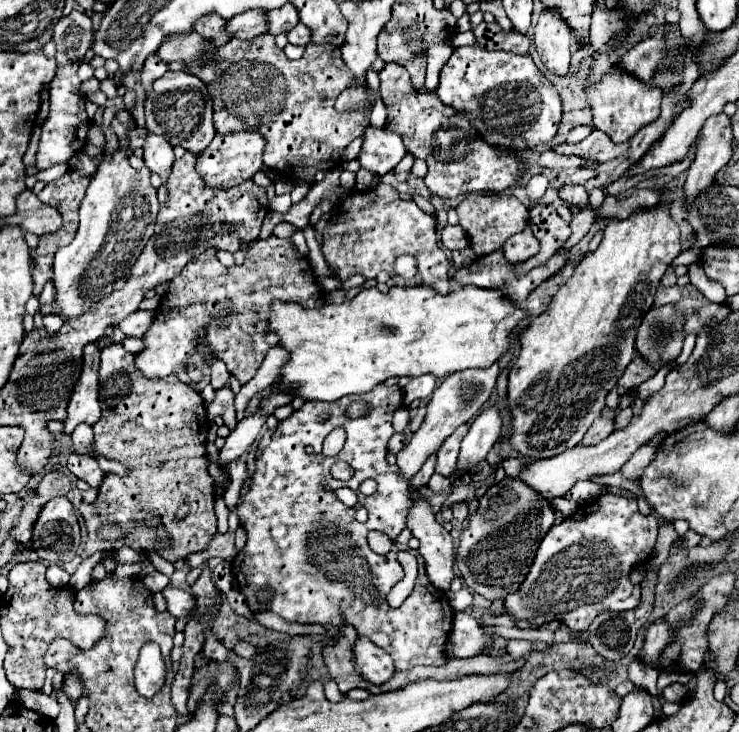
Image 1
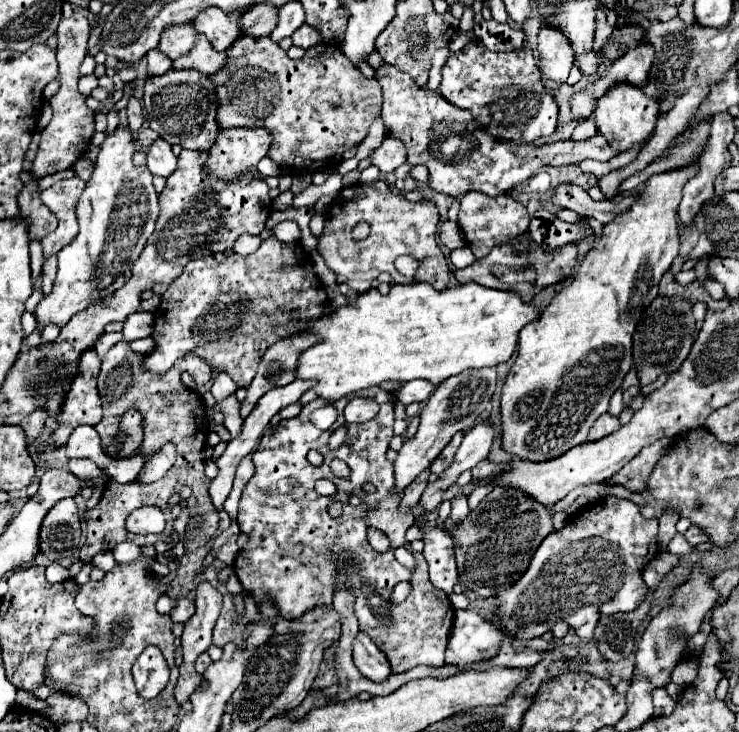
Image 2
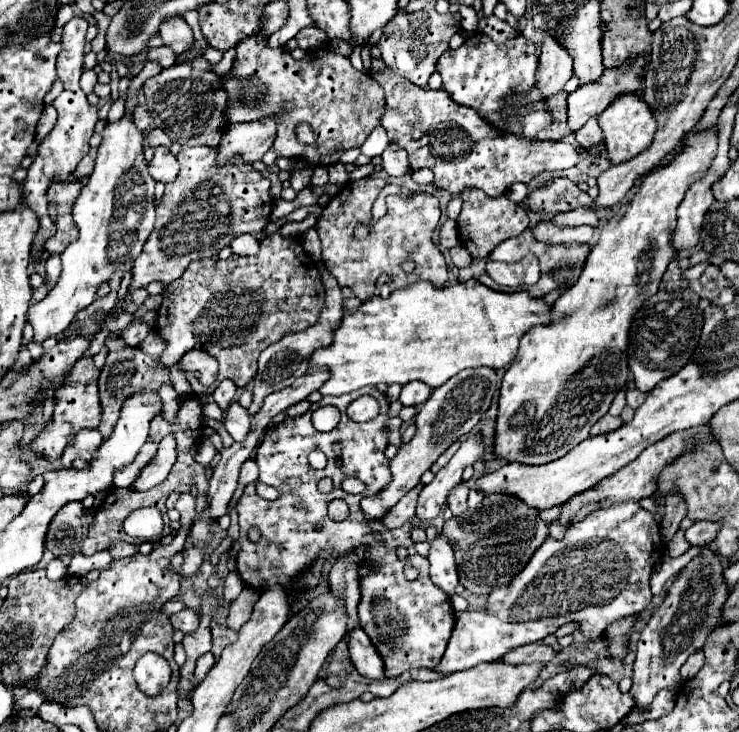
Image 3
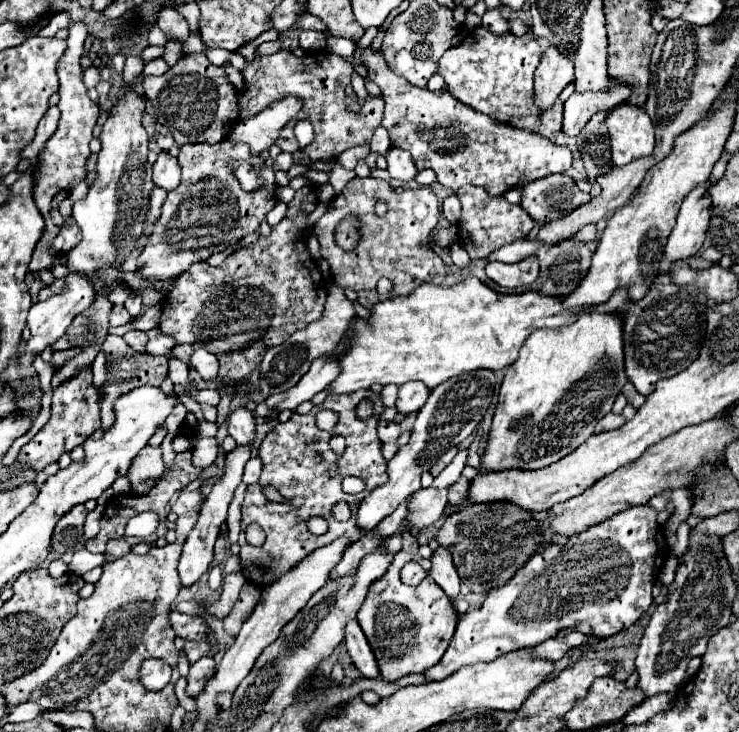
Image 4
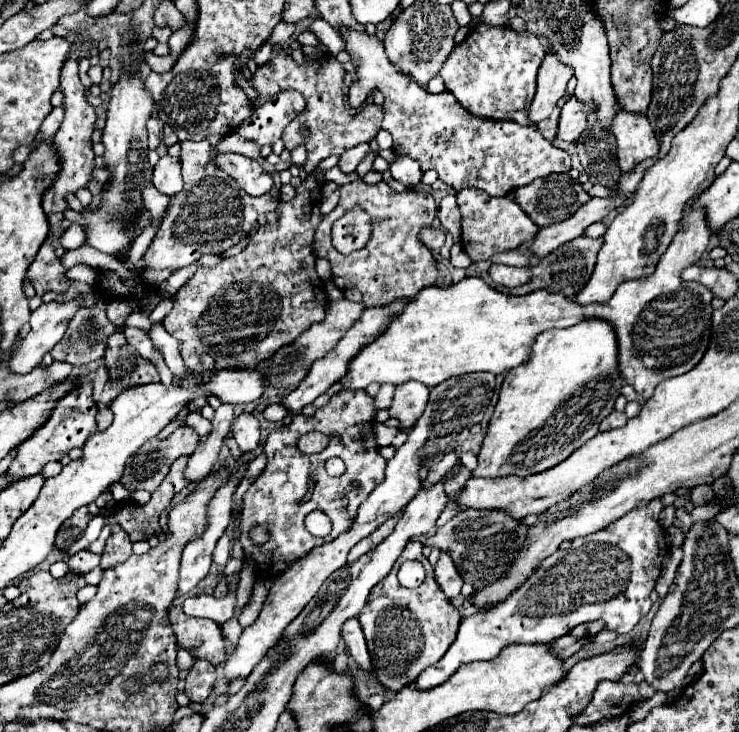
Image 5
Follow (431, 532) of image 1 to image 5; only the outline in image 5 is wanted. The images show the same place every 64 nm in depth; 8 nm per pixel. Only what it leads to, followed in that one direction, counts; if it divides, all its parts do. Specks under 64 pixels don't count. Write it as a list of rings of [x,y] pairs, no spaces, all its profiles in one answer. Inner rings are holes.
[[[440,554],[440,560],[436,564],[436,582],[440,584],[442,592],[448,596],[448,598],[456,598],[460,594],[460,588],[462,588],[462,578],[454,566],[454,562],[450,560],[448,554]]]

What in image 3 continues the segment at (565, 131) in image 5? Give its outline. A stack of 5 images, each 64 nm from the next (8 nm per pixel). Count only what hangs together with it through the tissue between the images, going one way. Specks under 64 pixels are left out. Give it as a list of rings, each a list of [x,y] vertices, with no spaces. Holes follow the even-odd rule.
[[[644,58],[630,60],[614,70],[604,70],[602,82],[582,86],[568,96],[568,128],[580,130],[592,116],[600,116],[618,96],[640,92]]]

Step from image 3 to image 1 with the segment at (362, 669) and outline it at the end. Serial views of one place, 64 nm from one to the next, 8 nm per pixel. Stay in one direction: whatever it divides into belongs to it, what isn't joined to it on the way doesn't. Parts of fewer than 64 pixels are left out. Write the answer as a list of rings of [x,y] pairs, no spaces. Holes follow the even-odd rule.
[[[358,638],[354,644],[354,656],[356,664],[362,672],[362,676],[372,684],[384,684],[394,674],[392,658],[382,652],[376,644],[372,644],[368,638]]]

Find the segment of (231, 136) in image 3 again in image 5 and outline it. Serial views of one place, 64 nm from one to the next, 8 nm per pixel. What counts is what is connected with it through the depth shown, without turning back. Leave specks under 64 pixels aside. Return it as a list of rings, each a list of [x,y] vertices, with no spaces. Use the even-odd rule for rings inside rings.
[[[280,90],[268,102],[254,110],[254,114],[242,122],[238,134],[256,142],[258,146],[274,144],[280,140],[284,128],[304,110],[304,98],[296,90]]]

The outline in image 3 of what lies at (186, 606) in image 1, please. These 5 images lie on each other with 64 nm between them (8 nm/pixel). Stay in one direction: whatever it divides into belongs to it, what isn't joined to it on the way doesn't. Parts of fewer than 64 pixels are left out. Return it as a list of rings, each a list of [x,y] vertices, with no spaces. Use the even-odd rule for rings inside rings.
[[[186,608],[186,610],[178,612],[178,614],[172,614],[170,616],[170,622],[172,622],[172,626],[176,630],[182,630],[184,634],[192,634],[198,628],[198,614],[194,610]]]

